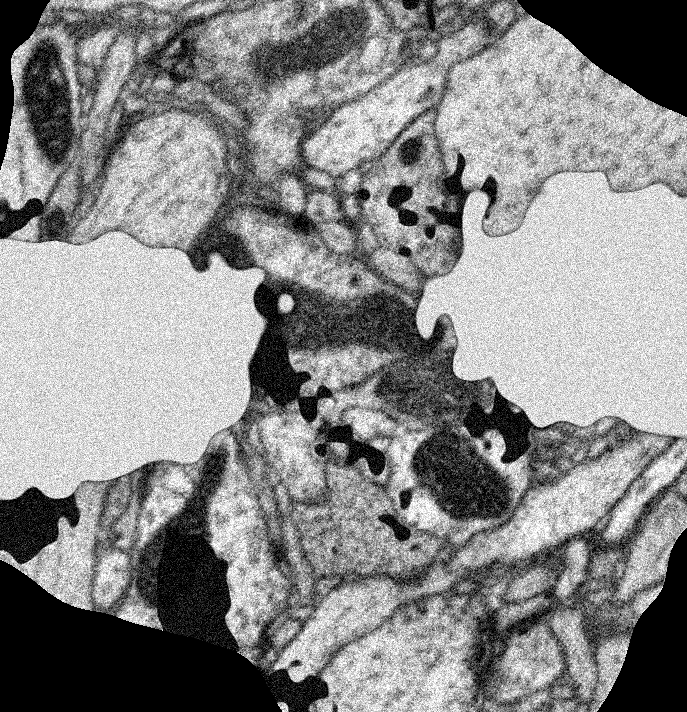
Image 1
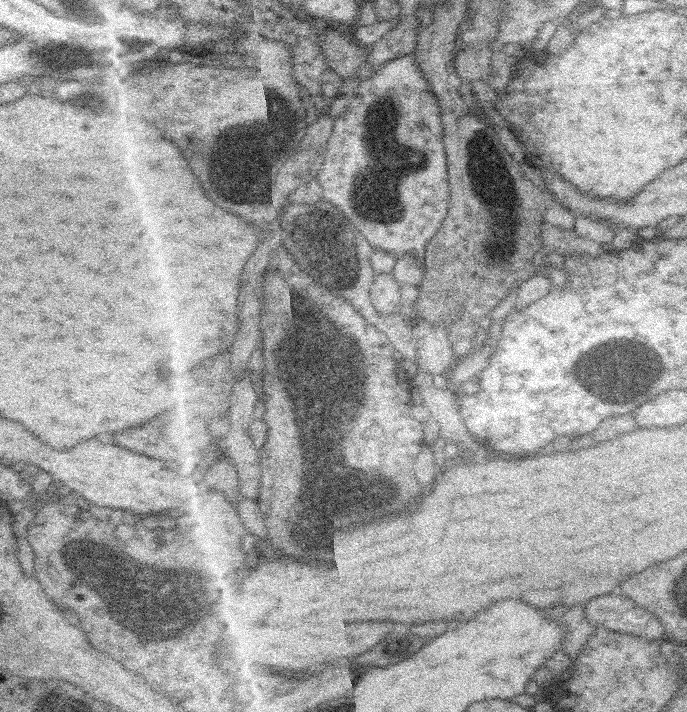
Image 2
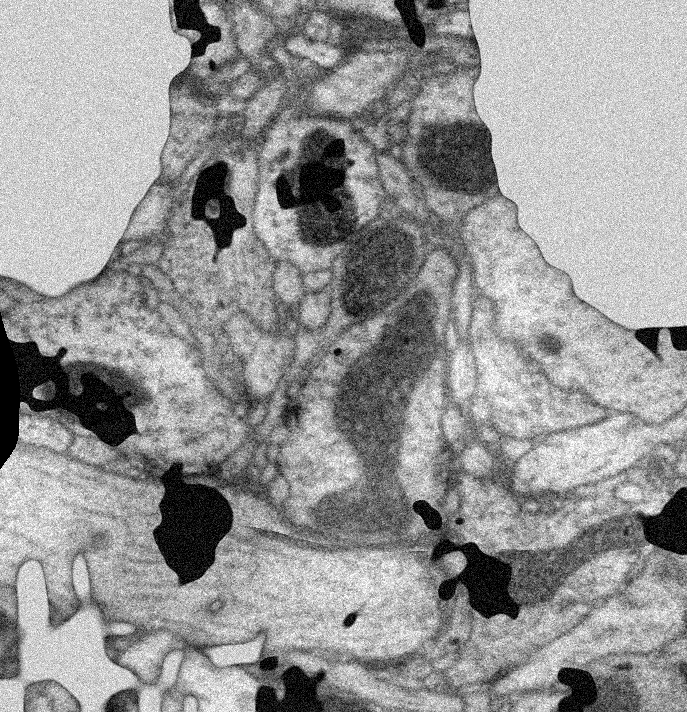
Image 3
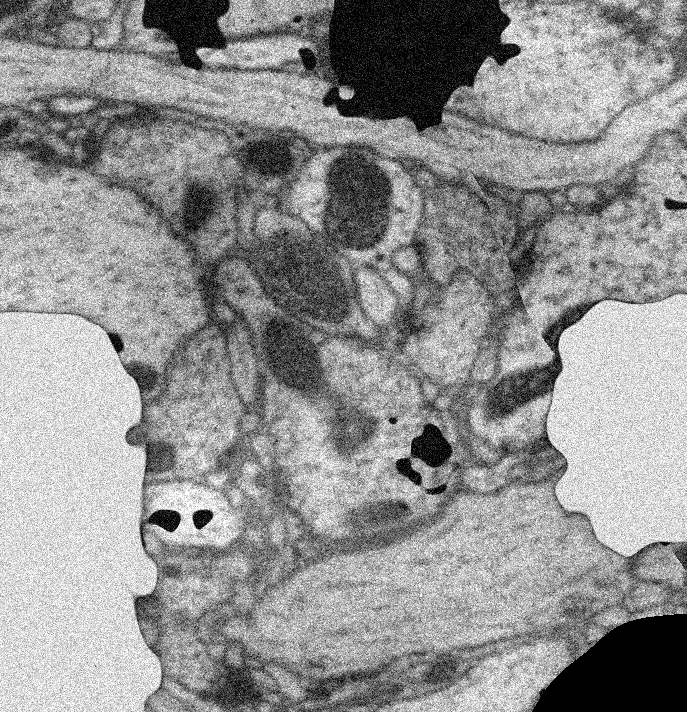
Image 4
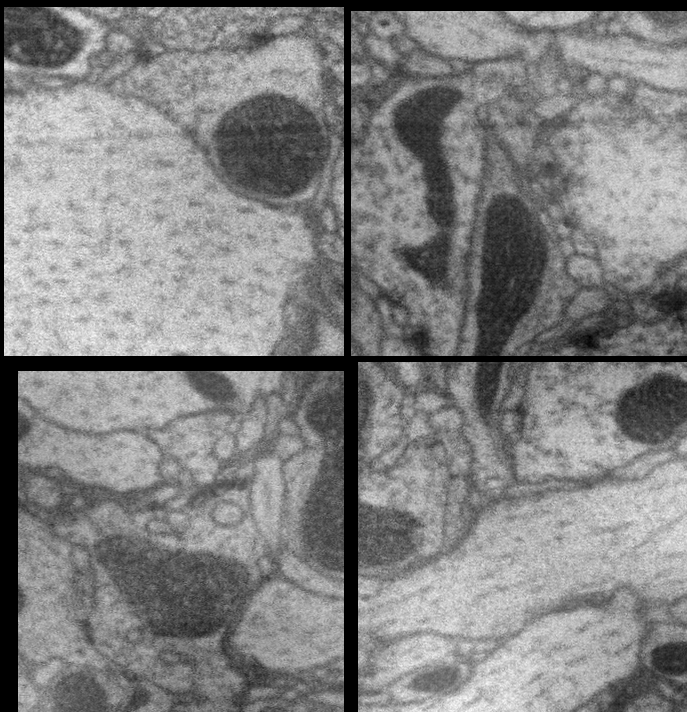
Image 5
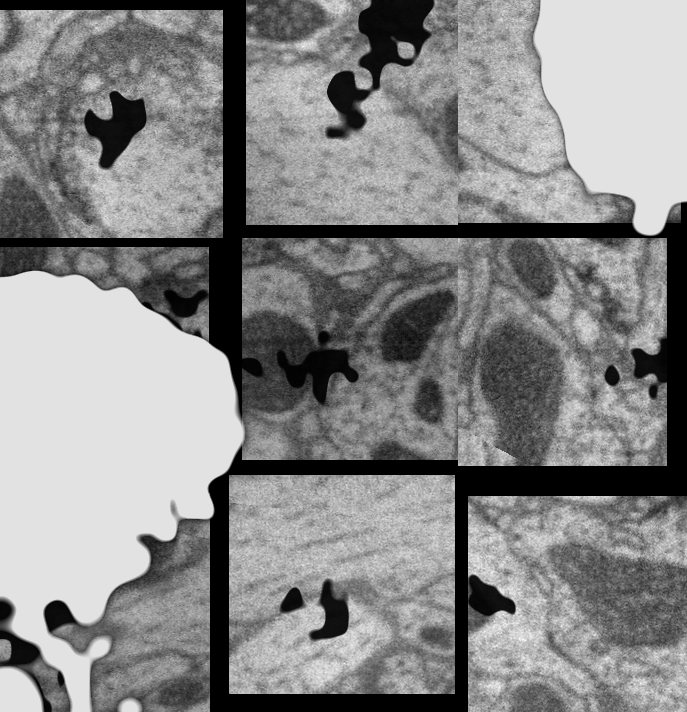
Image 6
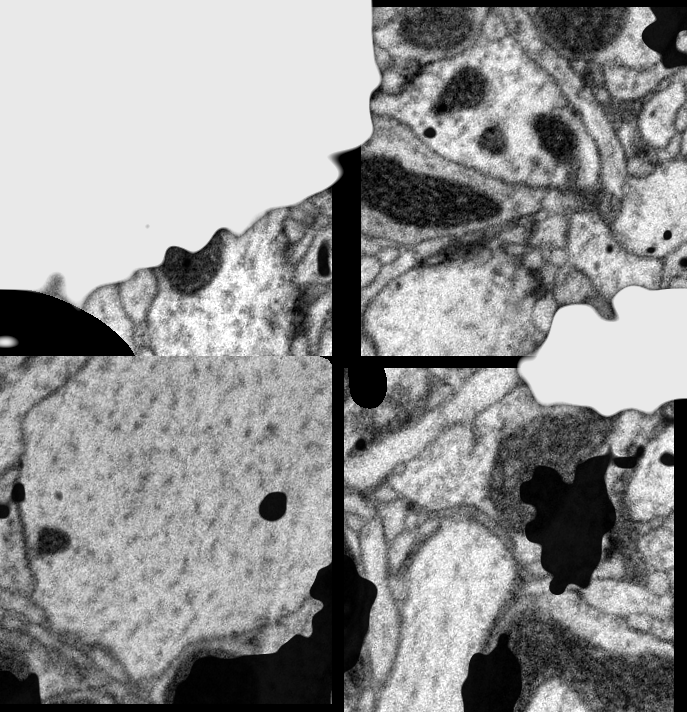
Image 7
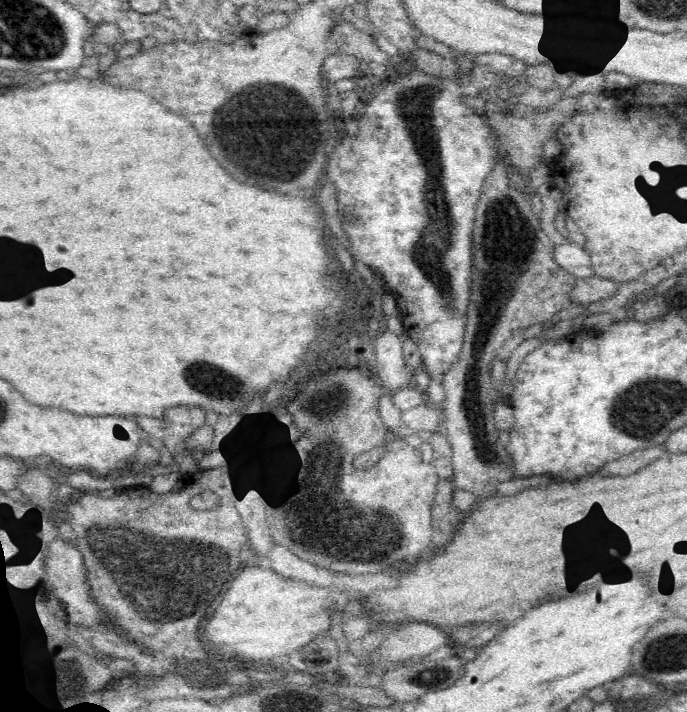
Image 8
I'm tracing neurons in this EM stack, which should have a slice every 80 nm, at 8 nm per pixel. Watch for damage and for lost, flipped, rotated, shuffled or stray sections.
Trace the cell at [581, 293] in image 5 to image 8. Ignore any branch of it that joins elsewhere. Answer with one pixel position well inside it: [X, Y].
[593, 289]

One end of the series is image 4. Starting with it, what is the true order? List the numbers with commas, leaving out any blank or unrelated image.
4, 1, 3, 2, 7, 6, 5, 8

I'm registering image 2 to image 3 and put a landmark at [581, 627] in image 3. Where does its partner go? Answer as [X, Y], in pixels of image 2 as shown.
[91, 652]

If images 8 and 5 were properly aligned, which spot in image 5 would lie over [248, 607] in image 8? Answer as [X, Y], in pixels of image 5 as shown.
[266, 622]

